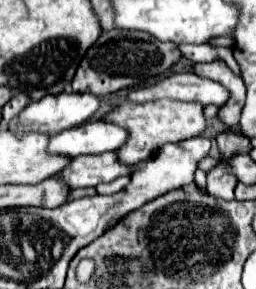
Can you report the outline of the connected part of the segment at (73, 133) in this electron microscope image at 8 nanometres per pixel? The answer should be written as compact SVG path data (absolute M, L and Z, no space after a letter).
M106 120L84 122L80 126L68 128L50 138L48 150L64 156L82 156L82 154L102 154L108 150L118 150L128 142L128 130L114 126Z

